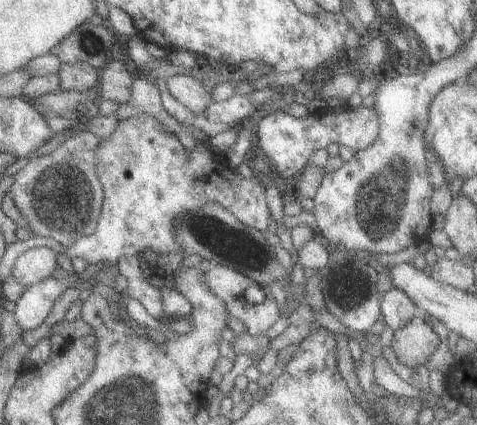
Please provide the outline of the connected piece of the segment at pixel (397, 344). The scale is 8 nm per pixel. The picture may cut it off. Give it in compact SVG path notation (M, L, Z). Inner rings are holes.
M417 314L410 323L395 330L390 348L402 365L417 370L418 367L428 364L440 343L432 327Z

